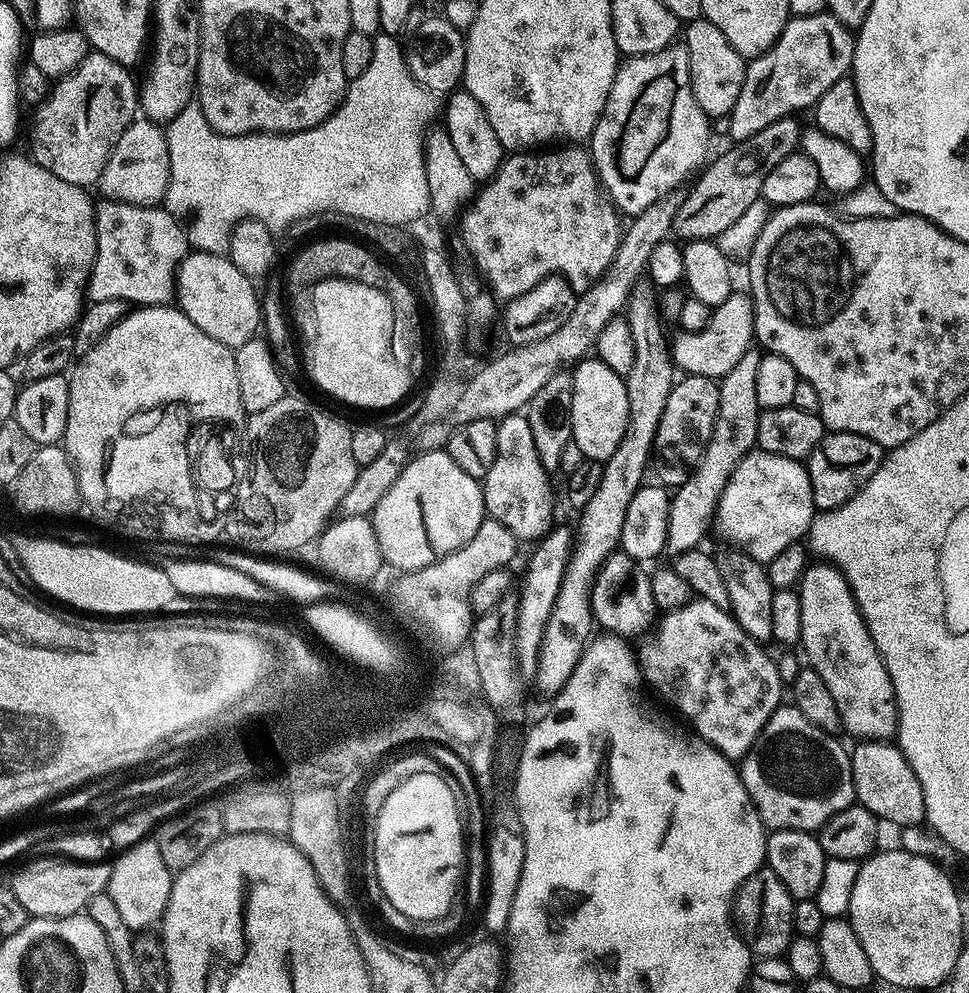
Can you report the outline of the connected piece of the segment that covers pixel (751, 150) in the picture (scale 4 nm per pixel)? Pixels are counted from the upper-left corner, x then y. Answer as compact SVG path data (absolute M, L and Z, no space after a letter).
M795 115L778 118L778 122L770 122L766 130L758 130L758 134L733 143L728 146L732 148L726 149L716 161L713 159L695 177L696 185L685 194L684 201L679 201L675 231L680 231L685 236L683 239L691 242L718 238L722 230L734 226L734 221L748 209L750 202L761 199L760 191L766 174L770 174L770 170L774 170L782 158L800 148L802 124L796 120L799 119Z

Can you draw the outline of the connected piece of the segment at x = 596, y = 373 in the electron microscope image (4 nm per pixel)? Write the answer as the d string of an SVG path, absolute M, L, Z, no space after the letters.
M584 358L571 369L572 401L570 422L572 443L582 450L585 461L606 462L618 450L618 442L626 434L630 402L624 385L625 377L619 376L599 358Z

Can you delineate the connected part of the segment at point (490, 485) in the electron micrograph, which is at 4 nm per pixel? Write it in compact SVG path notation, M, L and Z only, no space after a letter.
M511 414L498 420L498 450L494 466L484 475L484 510L491 519L502 522L514 533L517 541L524 542L545 531L550 504L550 488L547 473L538 462L538 450L534 450L534 438L530 434L527 415Z

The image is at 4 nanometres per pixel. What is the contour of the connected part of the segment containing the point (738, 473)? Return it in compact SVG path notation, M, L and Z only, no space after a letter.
M753 450L744 455L734 474L730 474L715 519L718 524L720 520L721 530L732 539L729 541L733 545L767 566L786 546L807 537L817 511L808 469L801 461Z

